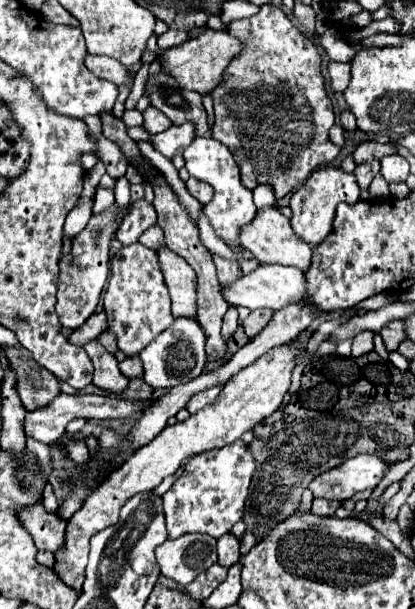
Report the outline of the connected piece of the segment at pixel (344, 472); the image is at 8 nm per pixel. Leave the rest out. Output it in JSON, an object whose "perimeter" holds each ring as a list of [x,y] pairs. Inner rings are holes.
{"perimeter":[[[359,454],[355,458],[345,460],[345,464],[339,464],[331,468],[329,472],[323,472],[317,476],[309,490],[315,498],[327,498],[327,500],[349,500],[357,492],[373,490],[379,480],[383,480],[385,472],[389,470],[389,464],[373,454]]]}

